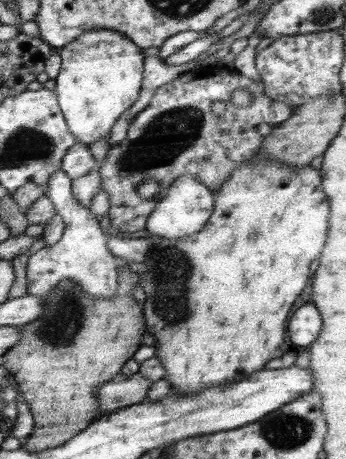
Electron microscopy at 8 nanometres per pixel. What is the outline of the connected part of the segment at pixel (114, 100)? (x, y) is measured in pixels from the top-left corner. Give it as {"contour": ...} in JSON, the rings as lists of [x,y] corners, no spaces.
{"contour":[[[97,28],[83,32],[70,44],[57,49],[61,56],[61,71],[56,76],[55,91],[59,107],[67,118],[68,129],[76,136],[78,143],[86,146],[104,140],[110,135],[116,121],[128,112],[137,100],[143,86],[144,51],[121,32],[109,28]]]}

